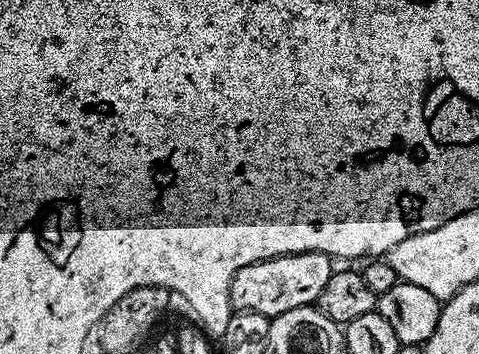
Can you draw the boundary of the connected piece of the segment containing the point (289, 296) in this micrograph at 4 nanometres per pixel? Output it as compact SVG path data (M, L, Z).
M317 251L279 255L273 259L251 263L234 273L230 285L232 309L262 313L266 318L273 320L277 315L290 313L290 309L313 306L319 300L326 281L330 281L333 270L332 256Z

